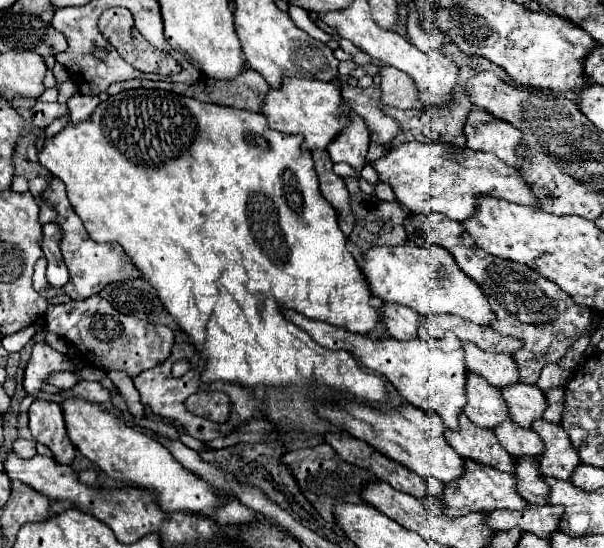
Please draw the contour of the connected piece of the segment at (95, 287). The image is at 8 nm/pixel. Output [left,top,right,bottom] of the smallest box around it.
[42,177,140,299]

